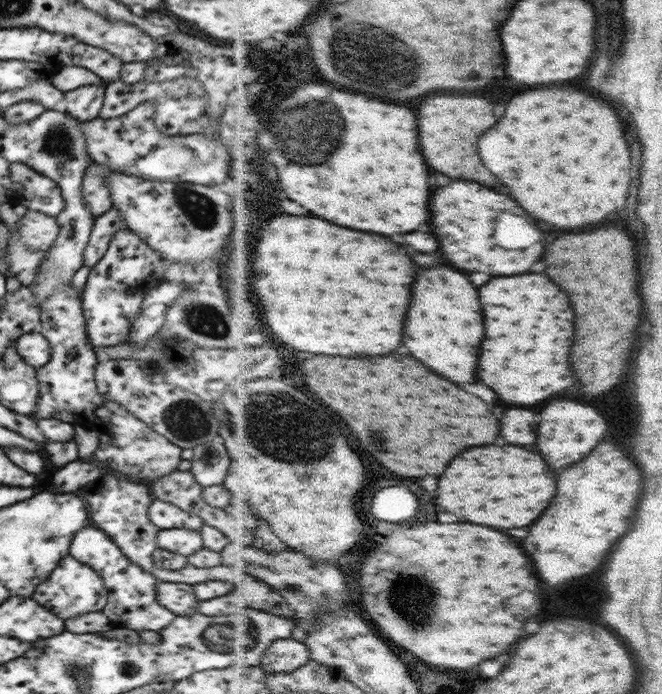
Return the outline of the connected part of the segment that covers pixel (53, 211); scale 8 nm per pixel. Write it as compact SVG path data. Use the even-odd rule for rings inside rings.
M10 163L10 169L17 204L53 217L64 211L59 183L24 164Z

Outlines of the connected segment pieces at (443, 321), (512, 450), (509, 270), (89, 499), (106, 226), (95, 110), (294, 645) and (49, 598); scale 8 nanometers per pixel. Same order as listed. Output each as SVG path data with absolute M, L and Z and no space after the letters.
M436 266L420 270L414 288L414 302L406 322L406 346L424 364L442 376L466 384L478 382L482 342L486 338L486 316L480 290L456 268Z
M480 446L470 448L454 460L440 478L438 504L476 524L494 528L532 526L558 494L558 476L550 464L524 446Z
M456 180L446 188L440 188L434 194L434 230L440 238L442 250L446 256L460 268L466 270L478 270L494 276L514 276L514 274L526 274L534 268L538 260L546 254L544 244L534 244L524 250L508 250L498 244L496 240L496 224L502 212L514 212L514 214L526 214L528 210L518 204L514 198L496 192L490 186L484 186L480 182L472 180Z
M106 472L100 478L88 483L84 500L89 510L90 522L102 529L119 547L120 550L134 563L141 566L152 576L164 582L184 582L184 584L200 584L210 580L219 580L224 572L217 567L206 570L192 568L189 564L182 570L162 570L153 561L153 552L157 549L156 535L159 529L148 520L148 507L153 501L151 489L146 486L148 483L134 481L129 477L122 478L118 473Z
M112 208L96 218L83 252L84 267L94 267L104 256L111 236L120 229L126 228L127 223L121 218L118 211Z
M108 80L96 84L79 86L73 91L63 92L66 103L66 112L80 121L94 120L99 117L100 109L105 97Z
M294 638L279 639L263 658L263 666L269 673L294 672L305 667L311 658L307 642Z
M65 556L59 562L59 565L48 575L46 582L42 582L36 592L34 600L52 610L62 620L86 614L86 612L100 612L105 608L107 603L107 590L104 588L102 577L94 572L91 566L78 562L71 556Z

